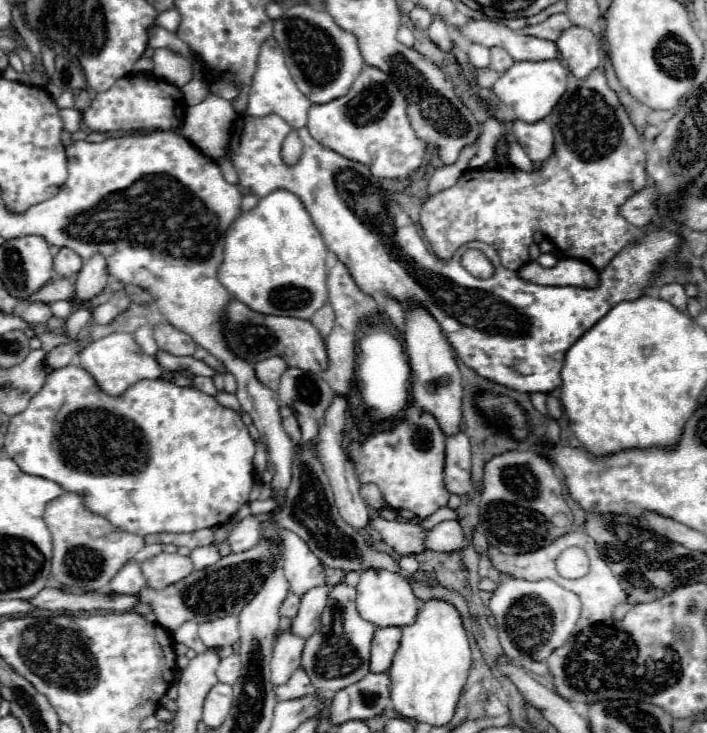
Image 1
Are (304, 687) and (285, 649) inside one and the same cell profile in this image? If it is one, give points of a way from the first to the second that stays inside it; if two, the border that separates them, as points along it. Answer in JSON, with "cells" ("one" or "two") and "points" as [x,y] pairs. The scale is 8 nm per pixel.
{"cells":"two","points":[[275,687],[285,684],[292,677],[292,674],[296,672],[298,668],[301,667]]}

